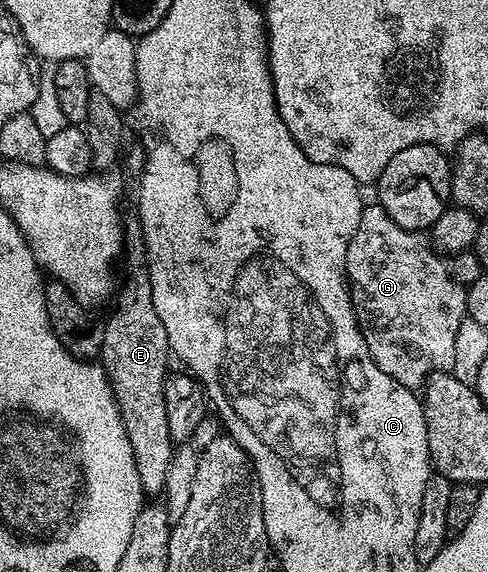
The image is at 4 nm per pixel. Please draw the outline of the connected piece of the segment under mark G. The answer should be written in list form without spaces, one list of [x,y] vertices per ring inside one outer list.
[[[368,205],[346,249],[348,290],[352,293],[352,307],[366,341],[366,349],[370,349],[370,357],[374,357],[382,373],[394,377],[398,385],[413,389],[423,388],[435,371],[452,370],[458,327],[468,314],[466,288],[450,277],[447,262],[431,242],[422,236],[420,231],[410,231],[395,223],[385,207]]]

